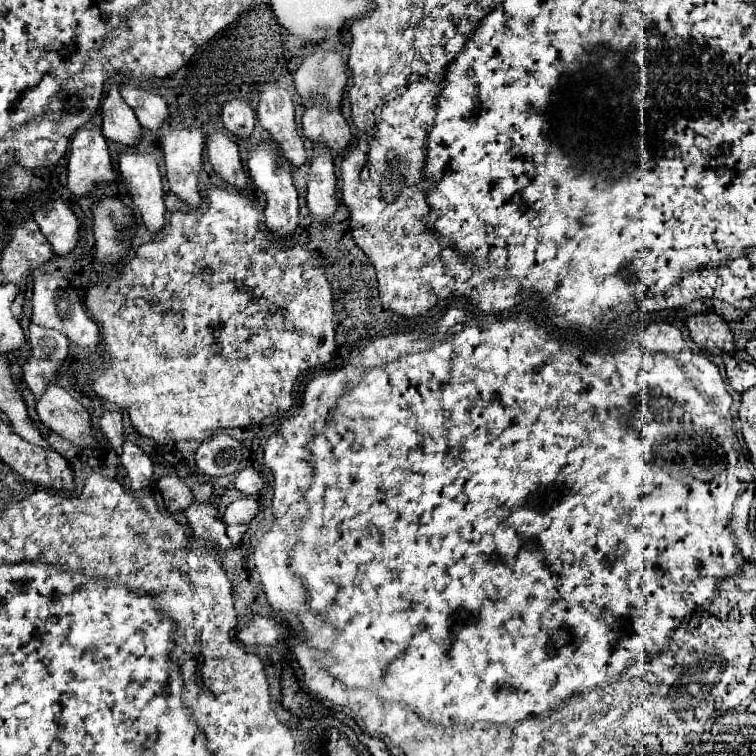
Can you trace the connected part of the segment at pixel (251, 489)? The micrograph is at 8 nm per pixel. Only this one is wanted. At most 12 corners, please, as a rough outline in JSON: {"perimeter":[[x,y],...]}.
{"perimeter":[[244,468],[236,474],[234,486],[252,496],[262,488],[256,470]]}

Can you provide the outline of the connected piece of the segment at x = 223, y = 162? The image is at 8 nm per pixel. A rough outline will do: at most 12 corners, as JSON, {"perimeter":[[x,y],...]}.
{"perimeter":[[224,132],[206,138],[216,174],[246,190],[238,144]]}

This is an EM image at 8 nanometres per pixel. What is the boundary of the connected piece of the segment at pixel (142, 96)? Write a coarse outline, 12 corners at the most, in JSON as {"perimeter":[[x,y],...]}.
{"perimeter":[[134,84],[120,92],[144,128],[158,130],[166,100]]}

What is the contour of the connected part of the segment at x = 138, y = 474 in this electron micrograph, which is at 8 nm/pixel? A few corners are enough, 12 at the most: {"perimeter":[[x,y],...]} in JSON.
{"perimeter":[[124,442],[120,456],[132,490],[152,478],[152,460],[134,444]]}

